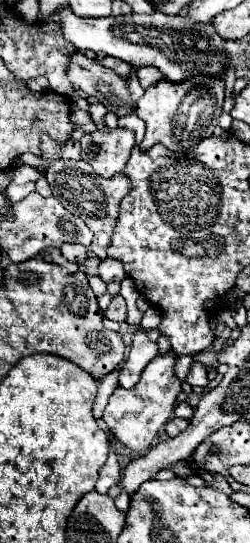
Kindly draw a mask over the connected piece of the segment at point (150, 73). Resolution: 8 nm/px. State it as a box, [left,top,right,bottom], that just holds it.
[138,66,160,88]

